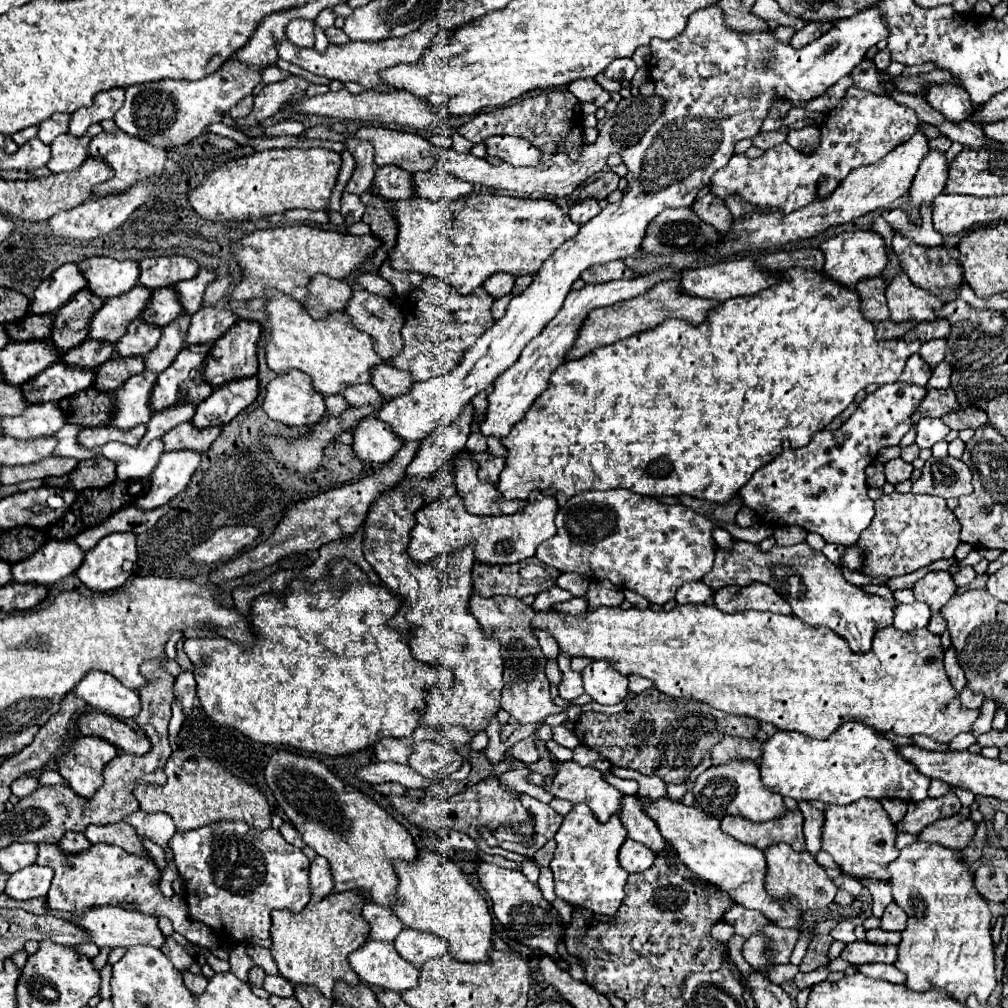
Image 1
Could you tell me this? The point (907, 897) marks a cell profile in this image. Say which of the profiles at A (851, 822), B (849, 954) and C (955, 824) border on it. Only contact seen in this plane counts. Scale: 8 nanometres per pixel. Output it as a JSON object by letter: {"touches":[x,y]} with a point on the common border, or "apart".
{"A":{"touches":[890,863]},"B":{"touches":[897,954]},"C":{"touches":[939,845]}}

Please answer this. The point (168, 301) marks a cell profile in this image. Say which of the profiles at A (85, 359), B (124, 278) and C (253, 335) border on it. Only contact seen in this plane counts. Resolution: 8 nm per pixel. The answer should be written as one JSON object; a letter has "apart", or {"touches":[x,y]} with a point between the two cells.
{"A":"apart","B":"apart","C":"apart"}

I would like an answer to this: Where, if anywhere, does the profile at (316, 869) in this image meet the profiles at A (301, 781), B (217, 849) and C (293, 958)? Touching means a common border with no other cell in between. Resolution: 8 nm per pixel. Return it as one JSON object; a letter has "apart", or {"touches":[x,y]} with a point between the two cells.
{"A":{"touches":[329,870]},"B":{"touches":[309,882]},"C":{"touches":[323,898]}}

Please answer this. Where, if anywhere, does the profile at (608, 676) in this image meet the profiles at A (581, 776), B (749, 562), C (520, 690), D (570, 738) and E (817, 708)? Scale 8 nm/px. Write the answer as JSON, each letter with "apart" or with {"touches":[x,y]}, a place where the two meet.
{"A":"apart","B":"apart","C":"apart","D":"apart","E":{"touches":[611,665]}}

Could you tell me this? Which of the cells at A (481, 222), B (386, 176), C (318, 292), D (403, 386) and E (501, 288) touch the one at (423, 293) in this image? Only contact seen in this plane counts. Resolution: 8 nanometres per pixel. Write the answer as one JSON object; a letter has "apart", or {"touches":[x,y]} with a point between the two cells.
{"A":{"touches":[452,285]},"B":"apart","C":"apart","D":{"touches":[402,369]},"E":{"touches":[488,293]}}

